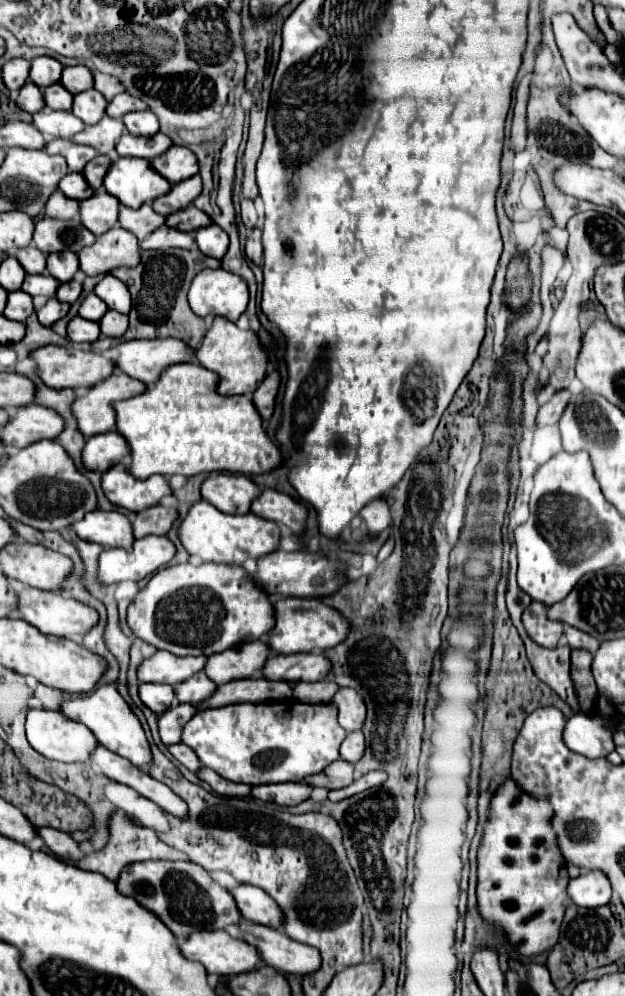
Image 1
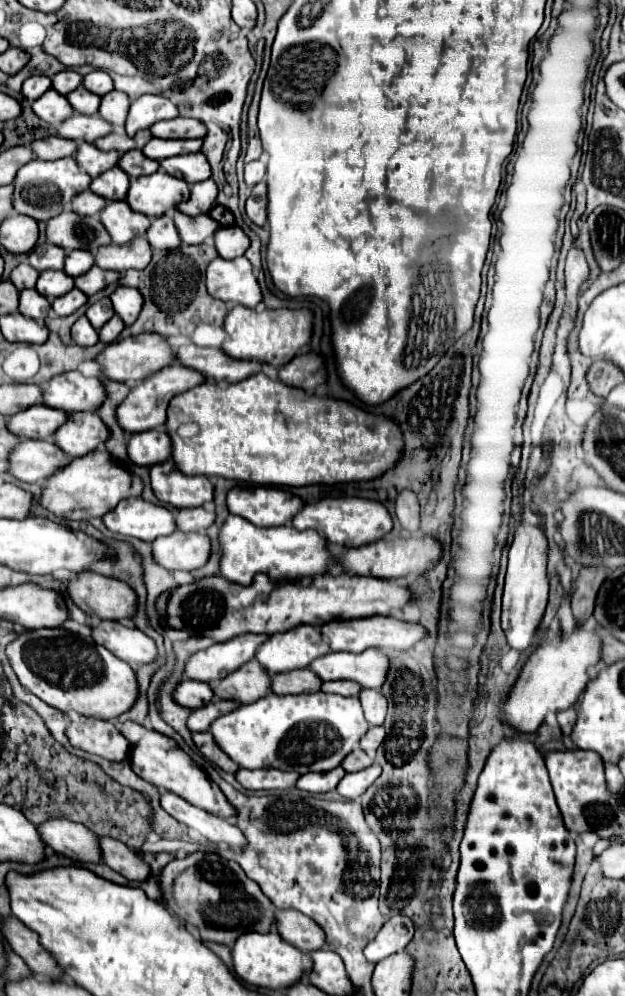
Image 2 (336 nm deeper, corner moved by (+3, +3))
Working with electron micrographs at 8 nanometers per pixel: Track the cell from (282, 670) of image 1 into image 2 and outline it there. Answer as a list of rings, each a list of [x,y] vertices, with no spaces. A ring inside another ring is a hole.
[[[366,649],[362,653],[326,653],[310,663],[310,671],[318,673],[322,681],[348,679],[360,683],[362,689],[380,689],[388,671],[388,655],[378,649]]]

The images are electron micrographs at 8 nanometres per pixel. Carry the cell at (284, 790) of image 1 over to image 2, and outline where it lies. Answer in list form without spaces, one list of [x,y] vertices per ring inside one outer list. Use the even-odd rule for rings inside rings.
[[[340,767],[328,773],[306,773],[296,781],[294,787],[308,793],[326,793],[326,791],[334,791],[342,777],[344,777],[344,771]]]

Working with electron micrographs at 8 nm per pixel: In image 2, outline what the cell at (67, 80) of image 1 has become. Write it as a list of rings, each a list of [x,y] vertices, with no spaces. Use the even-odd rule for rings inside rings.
[[[92,71],[92,73],[84,75],[82,87],[86,87],[88,91],[92,91],[92,93],[96,93],[96,95],[100,95],[100,97],[114,89],[112,79],[110,79],[110,75],[108,75],[106,71]]]

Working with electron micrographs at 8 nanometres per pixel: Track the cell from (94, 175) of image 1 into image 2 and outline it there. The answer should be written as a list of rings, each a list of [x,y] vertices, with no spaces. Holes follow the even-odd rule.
[[[134,149],[134,151],[128,151],[120,157],[118,167],[134,179],[134,177],[140,177],[140,175],[150,175],[150,173],[158,171],[160,165],[158,165],[158,161],[150,161],[148,157],[144,157],[142,151]]]

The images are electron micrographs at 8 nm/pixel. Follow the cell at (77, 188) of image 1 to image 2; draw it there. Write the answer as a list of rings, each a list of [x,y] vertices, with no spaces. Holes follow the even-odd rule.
[[[114,167],[114,169],[108,169],[106,173],[98,175],[96,179],[92,179],[90,189],[92,189],[92,193],[106,197],[108,201],[114,201],[114,199],[126,197],[128,185],[130,185],[130,177],[126,173],[122,173],[120,167]]]

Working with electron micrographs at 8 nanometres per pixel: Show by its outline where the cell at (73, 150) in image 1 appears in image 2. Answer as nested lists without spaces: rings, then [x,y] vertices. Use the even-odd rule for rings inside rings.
[[[80,143],[74,153],[74,159],[90,177],[98,177],[100,173],[112,169],[118,163],[120,153],[118,151],[100,151],[92,143]]]

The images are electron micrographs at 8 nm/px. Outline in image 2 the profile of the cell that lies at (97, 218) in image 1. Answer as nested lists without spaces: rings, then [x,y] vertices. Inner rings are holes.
[[[108,201],[100,211],[100,219],[112,241],[118,245],[126,245],[134,237],[144,235],[150,225],[150,217],[132,211],[126,201]]]

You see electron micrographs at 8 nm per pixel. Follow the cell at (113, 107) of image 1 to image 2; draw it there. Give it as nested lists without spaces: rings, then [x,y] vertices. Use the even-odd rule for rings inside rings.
[[[142,95],[130,103],[128,119],[126,119],[126,133],[132,137],[140,129],[148,129],[156,121],[174,119],[178,117],[176,105],[160,95]]]

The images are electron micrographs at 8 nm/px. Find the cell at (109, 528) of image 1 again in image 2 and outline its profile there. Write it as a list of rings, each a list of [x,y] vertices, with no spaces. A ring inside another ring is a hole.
[[[134,497],[120,501],[114,511],[102,517],[102,521],[112,533],[136,537],[148,543],[152,543],[156,537],[170,535],[176,531],[174,517],[166,507]]]

